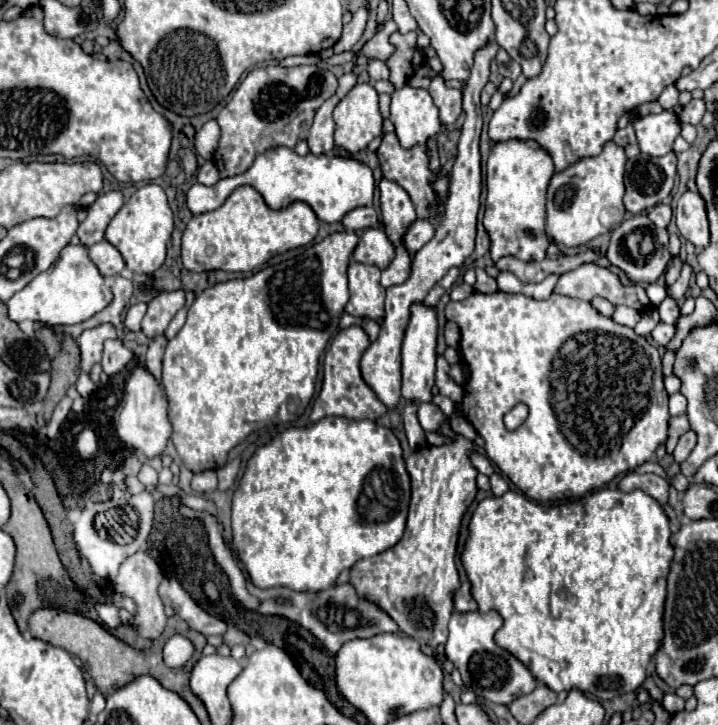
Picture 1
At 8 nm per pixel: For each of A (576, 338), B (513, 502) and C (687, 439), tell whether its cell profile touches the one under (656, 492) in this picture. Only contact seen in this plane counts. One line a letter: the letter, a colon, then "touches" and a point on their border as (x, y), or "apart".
A: touches (625, 472)
B: touches (641, 491)
C: apart

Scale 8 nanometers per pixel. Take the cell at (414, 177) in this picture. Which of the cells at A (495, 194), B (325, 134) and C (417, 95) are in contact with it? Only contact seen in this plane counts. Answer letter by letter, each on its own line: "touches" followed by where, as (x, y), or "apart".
A: apart
B: apart
C: touches (406, 147)

